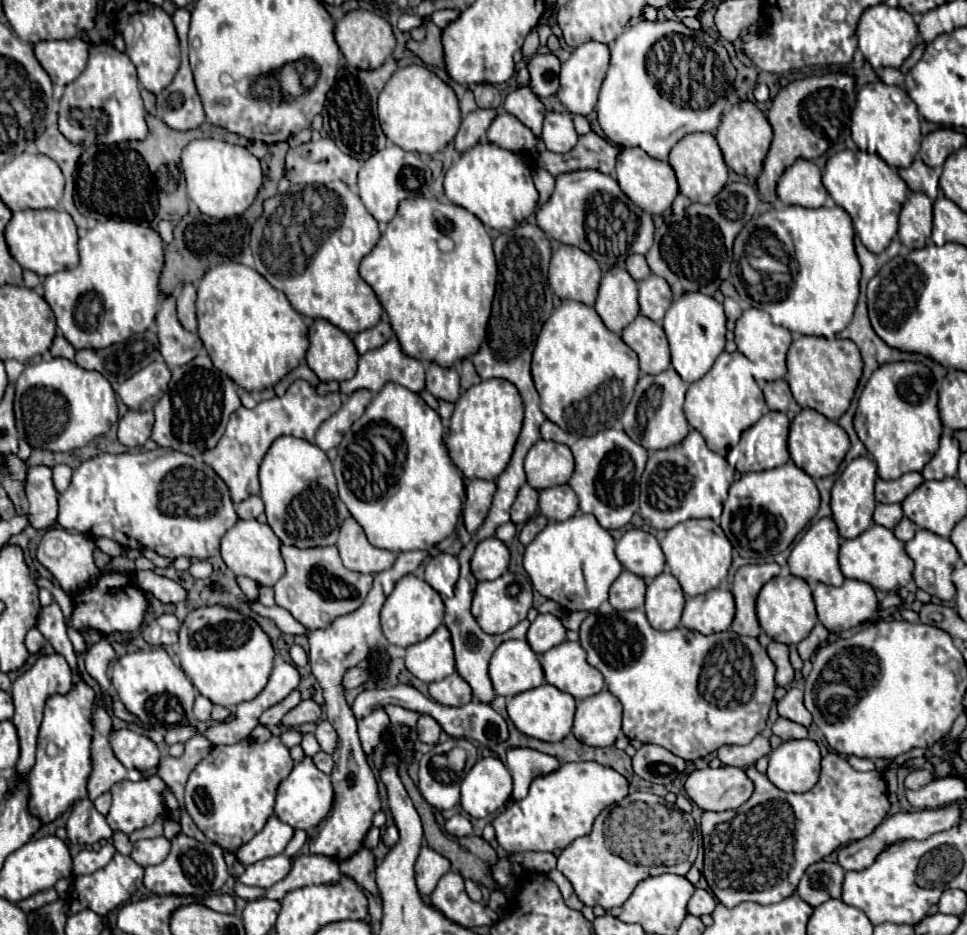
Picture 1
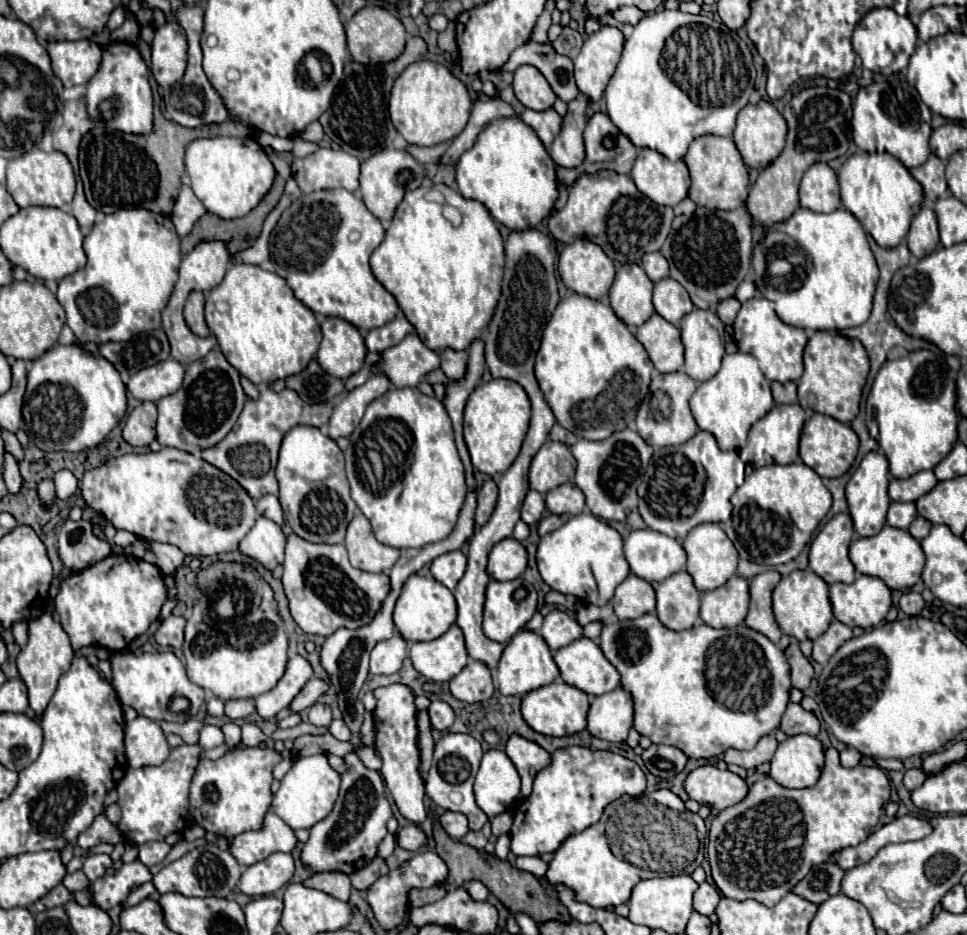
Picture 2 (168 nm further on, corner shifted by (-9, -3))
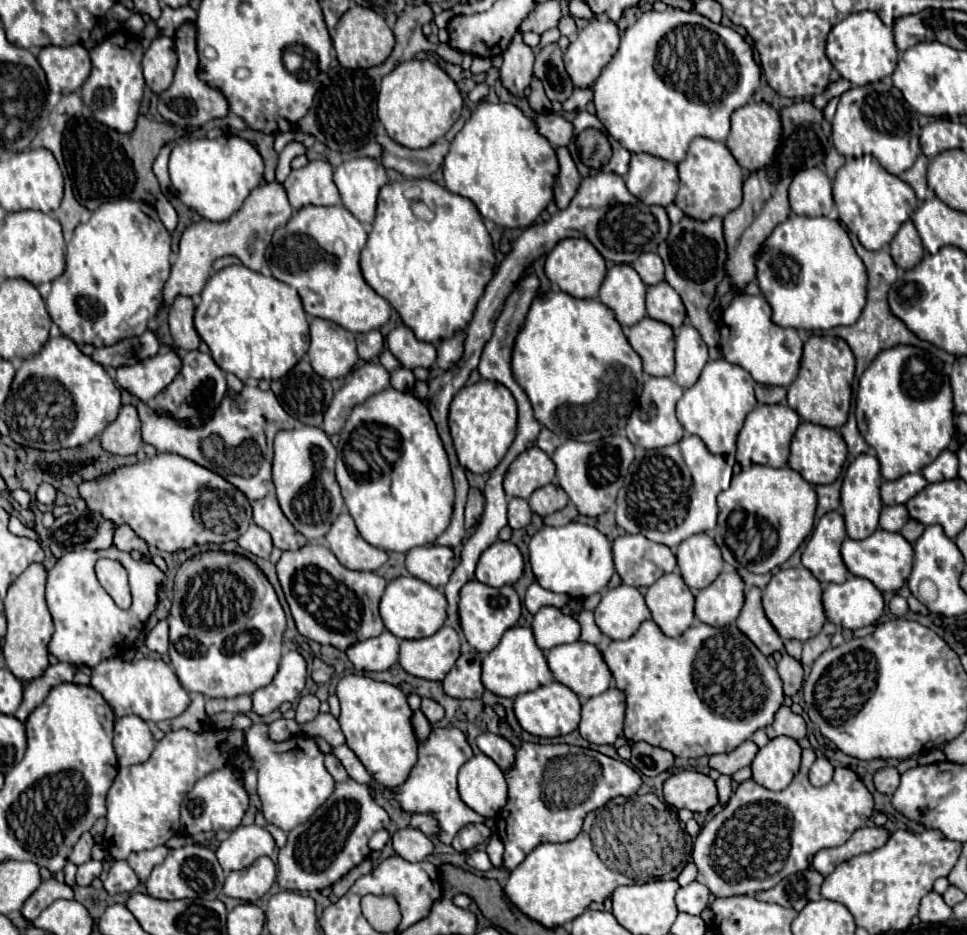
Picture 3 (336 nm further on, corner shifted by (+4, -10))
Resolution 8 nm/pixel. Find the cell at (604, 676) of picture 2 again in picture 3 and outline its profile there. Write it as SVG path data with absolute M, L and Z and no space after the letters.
M575 641L547 651L549 669L561 685L569 687L577 697L589 699L609 689L611 673L595 645Z

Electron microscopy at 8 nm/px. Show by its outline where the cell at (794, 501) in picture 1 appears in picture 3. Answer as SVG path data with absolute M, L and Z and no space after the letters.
M751 465L747 471L741 471L733 477L731 487L719 495L719 521L717 533L725 539L725 545L733 551L735 559L751 573L769 573L775 567L783 565L795 549L805 541L815 523L817 495L815 489L799 477L791 467L769 467L769 465Z

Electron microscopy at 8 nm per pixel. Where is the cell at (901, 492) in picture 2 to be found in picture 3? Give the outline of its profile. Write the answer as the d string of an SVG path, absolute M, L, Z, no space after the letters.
M909 473L895 481L883 481L881 483L881 499L885 505L903 505L915 493L919 493L927 485L925 477L921 473Z

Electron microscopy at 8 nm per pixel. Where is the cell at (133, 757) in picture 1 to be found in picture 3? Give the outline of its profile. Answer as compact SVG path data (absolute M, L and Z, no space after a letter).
M127 715L115 721L115 753L121 767L139 765L151 757L155 749L155 739L143 719L137 715Z

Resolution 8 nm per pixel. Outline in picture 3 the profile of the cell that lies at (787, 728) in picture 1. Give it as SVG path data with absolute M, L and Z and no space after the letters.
M781 707L775 715L773 725L769 725L765 731L769 739L781 737L781 735L791 737L791 739L803 739L807 733L807 725L801 715L795 715L789 707Z

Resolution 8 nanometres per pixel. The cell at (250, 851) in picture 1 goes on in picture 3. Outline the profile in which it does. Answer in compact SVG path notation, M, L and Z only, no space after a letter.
M241 825L217 847L217 859L225 873L245 869L257 857L273 855L275 839L261 825Z

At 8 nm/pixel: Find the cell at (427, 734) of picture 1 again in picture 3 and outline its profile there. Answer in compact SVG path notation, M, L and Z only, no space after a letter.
M423 699L423 703L421 703L421 711L423 711L423 715L431 721L431 725L435 725L437 721L441 721L443 715L445 715L443 707L441 707L439 703L435 703L433 699Z

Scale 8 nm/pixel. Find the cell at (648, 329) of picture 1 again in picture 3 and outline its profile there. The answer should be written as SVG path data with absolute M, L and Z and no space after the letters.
M651 317L629 327L627 341L643 359L643 371L653 377L673 375L673 329Z

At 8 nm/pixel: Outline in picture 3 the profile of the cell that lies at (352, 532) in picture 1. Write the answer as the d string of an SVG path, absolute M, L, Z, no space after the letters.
M343 509L333 523L331 531L327 533L327 541L339 563L351 571L377 571L387 561L385 551L369 545L359 535L347 509Z

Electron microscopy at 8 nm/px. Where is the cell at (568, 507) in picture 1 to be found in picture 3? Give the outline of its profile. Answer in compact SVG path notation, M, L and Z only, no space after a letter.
M549 483L549 485L537 489L527 501L529 501L533 513L545 517L555 511L561 511L569 503L569 497L567 497L567 493L563 493L561 487Z

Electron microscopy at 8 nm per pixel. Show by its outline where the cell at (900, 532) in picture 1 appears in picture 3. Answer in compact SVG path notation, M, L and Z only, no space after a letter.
M911 519L911 521L907 521L907 525L901 529L901 535L903 535L909 543L915 543L917 537L923 533L923 529L925 529L925 527L923 527L919 521L913 521L913 519Z

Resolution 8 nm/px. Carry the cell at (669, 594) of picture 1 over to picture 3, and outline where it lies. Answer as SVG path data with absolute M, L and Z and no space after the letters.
M667 573L655 585L647 589L647 607L661 633L667 637L679 637L695 621L693 617L693 593L683 583L679 573Z

